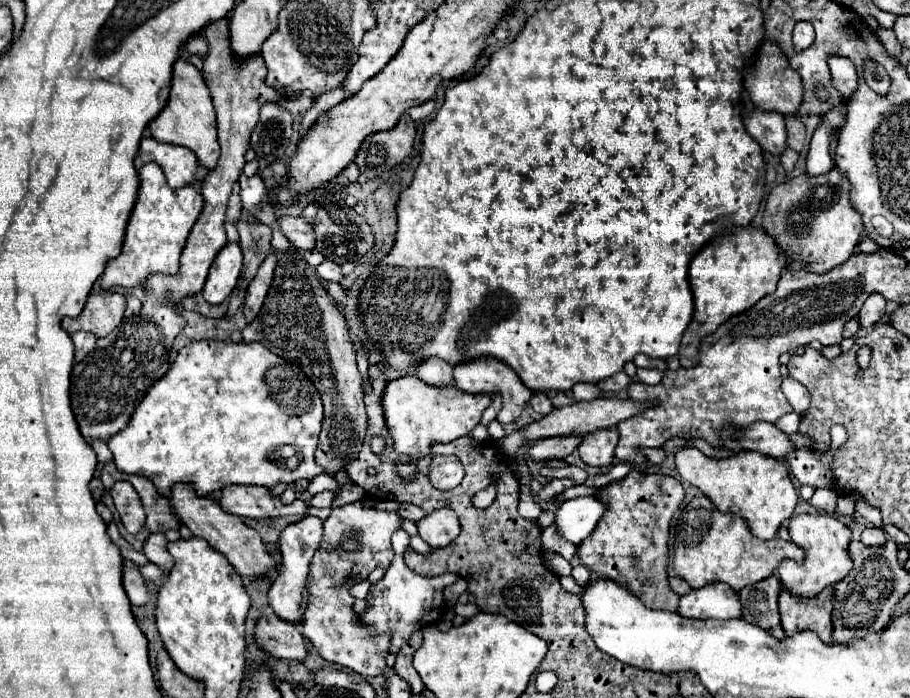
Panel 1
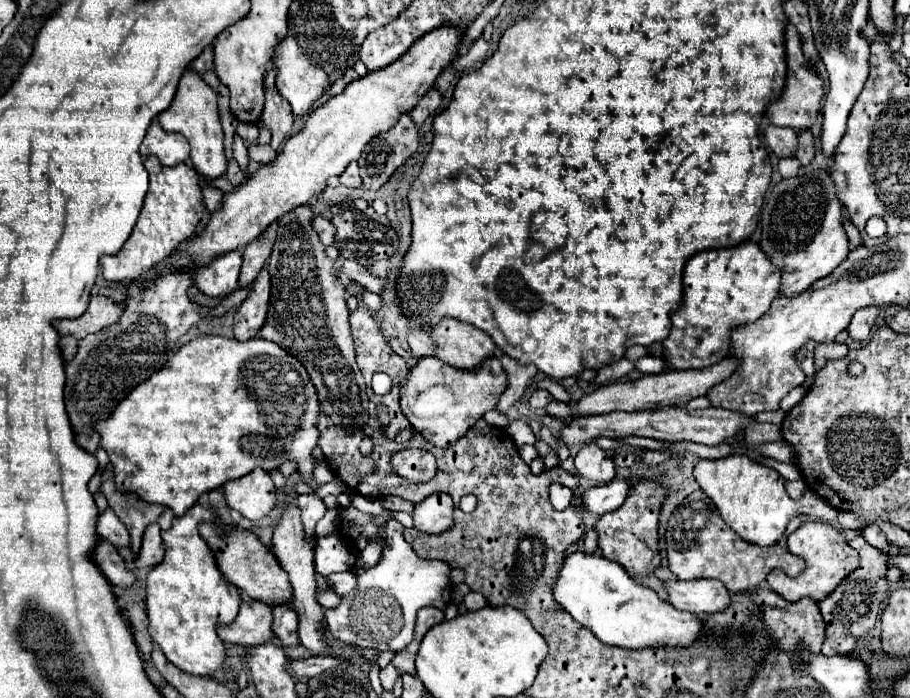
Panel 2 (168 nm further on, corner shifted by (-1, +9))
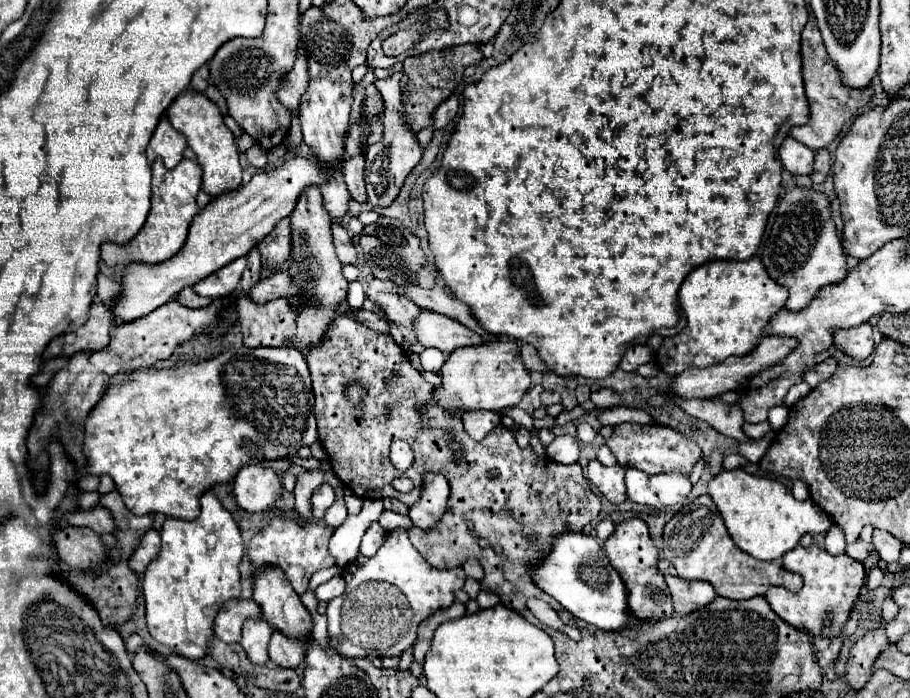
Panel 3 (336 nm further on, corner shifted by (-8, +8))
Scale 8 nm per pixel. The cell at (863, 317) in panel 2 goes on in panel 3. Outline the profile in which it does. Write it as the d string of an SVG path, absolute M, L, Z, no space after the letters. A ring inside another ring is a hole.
M869 322L857 326L857 328L849 328L849 330L837 330L835 332L835 342L837 348L845 350L845 354L857 358L857 360L865 360L871 352L873 352L873 326Z

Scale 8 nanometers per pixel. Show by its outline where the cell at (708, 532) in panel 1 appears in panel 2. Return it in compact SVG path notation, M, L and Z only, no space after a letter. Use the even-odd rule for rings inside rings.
M700 489L690 493L670 515L666 527L666 553L668 567L678 579L718 579L730 593L760 585L772 569L780 569L788 577L796 577L804 569L802 559L790 555L778 543L774 547L754 547L744 539L738 539L738 535L734 535L734 531L722 521L710 497Z

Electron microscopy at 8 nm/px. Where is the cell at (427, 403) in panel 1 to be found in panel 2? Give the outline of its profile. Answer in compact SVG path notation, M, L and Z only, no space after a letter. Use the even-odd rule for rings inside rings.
M424 357L400 387L400 407L410 425L438 447L450 447L486 411L494 409L506 391L508 379L498 357L488 357L480 367L458 369L436 357Z

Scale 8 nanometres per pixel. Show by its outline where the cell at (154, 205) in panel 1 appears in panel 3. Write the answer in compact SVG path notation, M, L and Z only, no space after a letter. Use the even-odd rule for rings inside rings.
M183 158L173 170L167 170L161 160L155 160L153 162L153 184L151 184L151 192L153 192L151 212L147 216L145 226L125 246L115 246L111 242L105 242L101 246L101 260L109 268L115 268L115 266L127 266L131 262L159 264L175 256L187 240L187 230L191 226L193 216L199 212L197 194L201 190L201 176L203 176L203 170L195 160Z

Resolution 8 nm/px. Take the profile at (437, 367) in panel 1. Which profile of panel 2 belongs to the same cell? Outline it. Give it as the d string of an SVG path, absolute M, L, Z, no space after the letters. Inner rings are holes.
M416 327L416 329L412 329L408 333L408 347L410 347L410 351L416 357L428 357L428 355L432 355L432 339L420 327Z

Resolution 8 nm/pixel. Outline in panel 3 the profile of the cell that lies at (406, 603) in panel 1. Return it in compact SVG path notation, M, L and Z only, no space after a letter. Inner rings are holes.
M397 528L387 534L385 544L379 548L375 556L357 556L351 564L347 564L343 568L343 578L347 582L347 590L341 596L329 600L327 604L331 646L349 658L393 658L401 656L407 648L413 646L417 638L417 626L421 620L425 620L441 608L449 608L449 604L455 602L455 590L463 586L465 572L463 568L433 568L409 542L407 532Z

